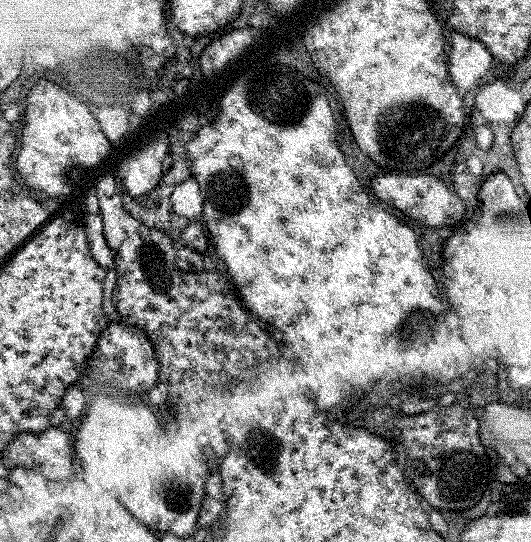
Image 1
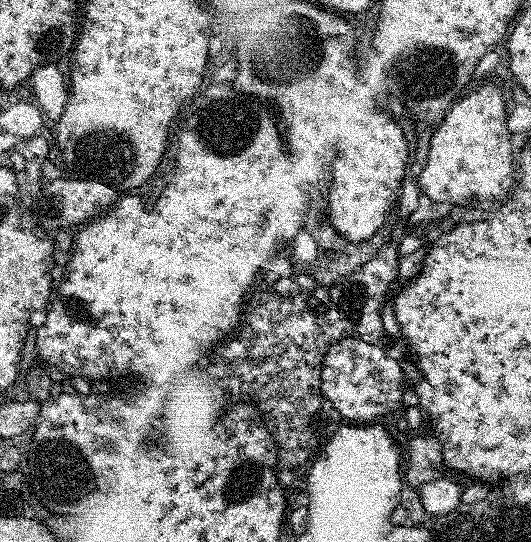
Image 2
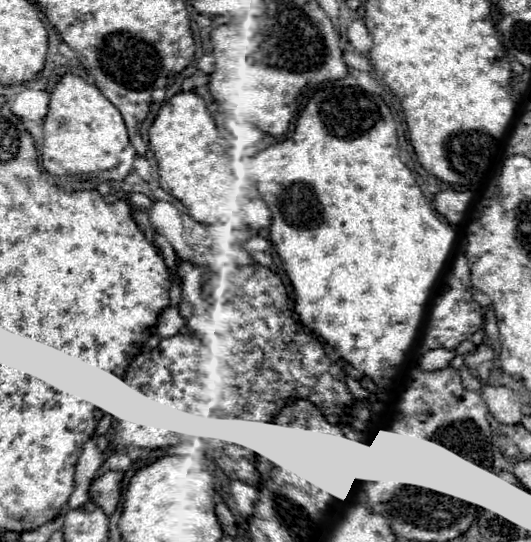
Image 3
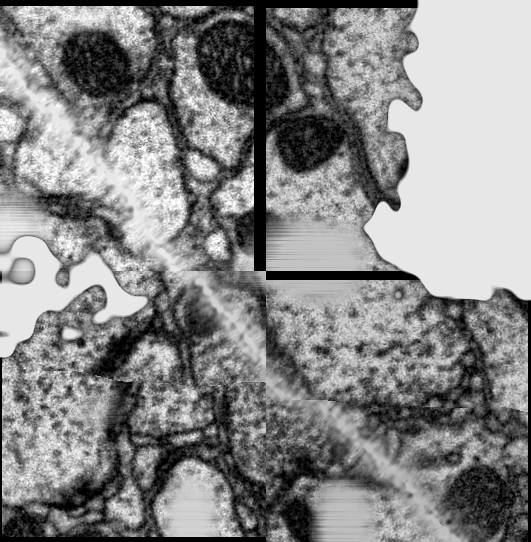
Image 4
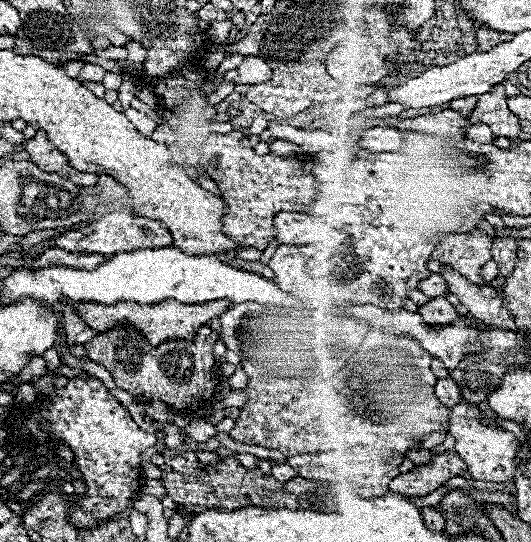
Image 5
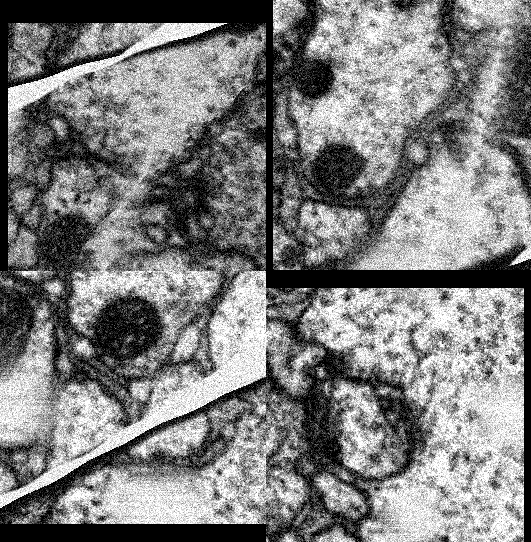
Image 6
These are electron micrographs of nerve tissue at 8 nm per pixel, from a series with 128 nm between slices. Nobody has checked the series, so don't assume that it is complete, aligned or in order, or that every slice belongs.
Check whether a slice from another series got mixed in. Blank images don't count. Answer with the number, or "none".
5

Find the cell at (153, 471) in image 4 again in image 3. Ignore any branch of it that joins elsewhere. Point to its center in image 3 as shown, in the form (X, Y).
(105, 489)

